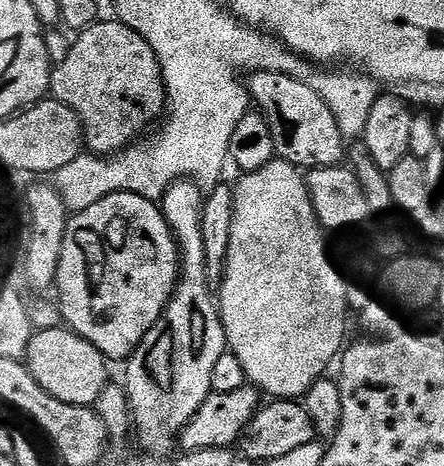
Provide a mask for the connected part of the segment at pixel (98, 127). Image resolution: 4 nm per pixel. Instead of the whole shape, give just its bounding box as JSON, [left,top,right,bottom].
[49,22,167,154]

